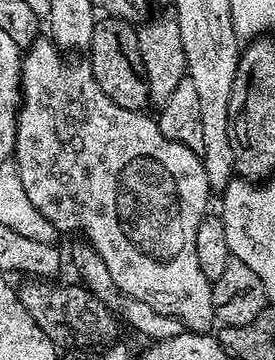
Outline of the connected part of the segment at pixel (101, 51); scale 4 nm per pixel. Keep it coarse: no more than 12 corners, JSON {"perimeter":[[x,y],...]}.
{"perimeter":[[98,18],[87,58],[123,109],[150,106],[137,27]]}

